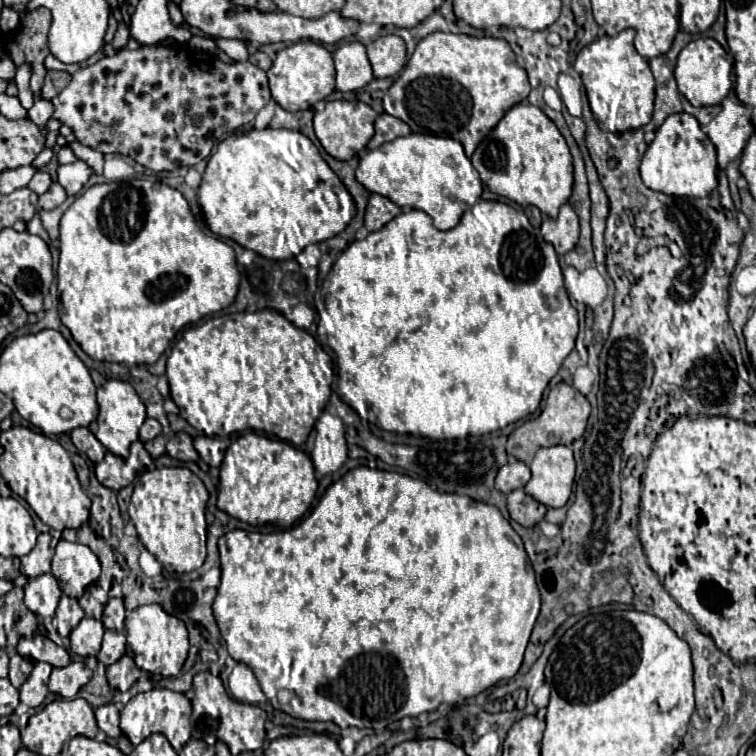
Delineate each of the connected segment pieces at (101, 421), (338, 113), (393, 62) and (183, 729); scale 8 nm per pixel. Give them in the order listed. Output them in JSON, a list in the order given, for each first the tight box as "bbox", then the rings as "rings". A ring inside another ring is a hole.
[{"bbox":[95,379,145,457],"rings":[[[109,379],[97,389],[97,403],[99,403],[99,417],[97,417],[99,427],[97,427],[95,437],[113,455],[127,457],[129,455],[129,445],[133,441],[137,441],[137,431],[145,421],[145,405],[143,405],[143,401],[135,393],[135,389],[131,385],[127,385],[125,381]]]},{"bbox":[313,99,377,161],"rings":[[[341,99],[341,101],[327,101],[325,109],[315,113],[315,117],[313,117],[317,139],[321,141],[325,151],[331,157],[339,159],[339,161],[349,161],[357,153],[367,149],[367,143],[375,135],[375,121],[377,121],[377,113],[367,103],[345,101],[345,99]]]},{"bbox":[367,35,405,79],"rings":[[[385,35],[367,45],[367,57],[377,79],[393,77],[405,65],[405,43],[397,35]]]},{"bbox":[121,689,191,751],"rings":[[[151,689],[147,693],[135,695],[121,711],[121,731],[129,737],[133,745],[139,745],[143,739],[147,739],[153,733],[161,733],[169,739],[175,751],[181,751],[183,745],[191,737],[191,701],[183,693],[175,693],[169,689]]]}]

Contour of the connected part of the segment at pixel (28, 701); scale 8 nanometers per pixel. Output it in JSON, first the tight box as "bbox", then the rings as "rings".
{"bbox":[21,663,51,707],"rings":[[[35,663],[35,669],[31,671],[29,679],[21,685],[21,703],[25,703],[27,707],[39,707],[45,699],[47,691],[47,681],[51,675],[51,665],[47,663]]]}

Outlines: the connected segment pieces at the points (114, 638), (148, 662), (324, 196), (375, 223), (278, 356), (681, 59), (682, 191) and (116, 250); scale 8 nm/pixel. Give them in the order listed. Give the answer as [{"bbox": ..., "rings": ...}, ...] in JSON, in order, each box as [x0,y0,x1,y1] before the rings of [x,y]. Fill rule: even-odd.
[{"bbox":[97,631,125,665],"rings":[[[105,631],[103,645],[101,645],[101,651],[99,651],[97,659],[103,665],[113,665],[123,655],[125,655],[125,635],[123,633],[115,633],[115,631]]]},{"bbox":[125,605,189,677],"rings":[[[143,605],[127,613],[125,619],[125,631],[127,631],[127,655],[133,657],[139,669],[157,673],[163,677],[175,677],[179,675],[187,653],[189,653],[189,635],[187,627],[181,619],[169,615],[163,611],[161,605]]]},{"bbox":[197,129,355,261],"rings":[[[249,129],[223,139],[207,161],[197,197],[205,213],[207,225],[215,235],[233,239],[241,247],[275,261],[293,259],[307,245],[321,243],[339,235],[355,215],[351,193],[323,161],[319,149],[303,133],[291,129]]]},{"bbox":[365,195,401,231],"rings":[[[371,195],[369,205],[367,205],[367,213],[365,213],[365,227],[369,231],[379,231],[385,223],[389,223],[399,213],[401,213],[401,207],[397,207],[387,197]]]},{"bbox":[167,309,333,447],"rings":[[[273,309],[211,317],[187,329],[167,357],[171,399],[179,407],[179,415],[207,437],[227,437],[239,431],[263,431],[265,435],[299,447],[307,441],[317,417],[329,401],[333,378],[331,358],[317,340]]]},{"bbox":[675,37,731,107],"rings":[[[699,37],[691,41],[687,47],[681,49],[675,65],[675,81],[679,87],[679,93],[685,95],[685,99],[693,107],[705,107],[705,105],[719,105],[727,93],[731,91],[731,63],[727,59],[725,49],[709,37]]]},{"bbox":[641,113,717,197],"rings":[[[673,113],[655,131],[653,143],[641,159],[641,179],[653,189],[675,197],[707,197],[717,185],[715,147],[699,127],[699,121],[689,113]]]},{"bbox":[57,179,239,365],"rings":[[[131,179],[131,181],[113,181],[113,183],[99,183],[93,185],[89,189],[85,189],[75,201],[73,205],[63,213],[61,217],[61,235],[59,235],[59,267],[57,267],[57,287],[59,287],[59,317],[61,323],[71,331],[73,339],[79,343],[79,347],[97,361],[113,361],[113,363],[125,363],[125,365],[141,365],[141,363],[155,363],[161,353],[169,347],[171,339],[179,333],[187,325],[195,324],[199,319],[203,319],[205,315],[217,313],[225,307],[229,307],[237,295],[237,287],[239,287],[239,269],[237,269],[237,261],[235,261],[235,253],[233,249],[215,239],[205,235],[197,223],[195,217],[185,201],[185,197],[159,181],[147,181],[147,179]]]}]

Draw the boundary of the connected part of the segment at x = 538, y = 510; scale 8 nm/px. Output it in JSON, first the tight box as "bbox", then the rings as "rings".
{"bbox":[507,489,547,527],"rings":[[[515,489],[507,495],[507,511],[513,521],[523,527],[535,527],[545,519],[547,507],[529,497],[523,489]]]}

